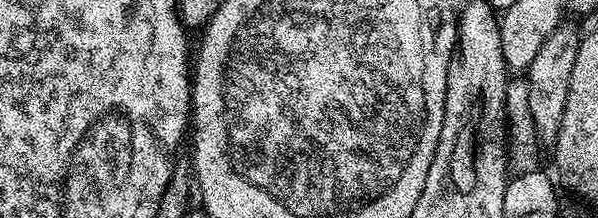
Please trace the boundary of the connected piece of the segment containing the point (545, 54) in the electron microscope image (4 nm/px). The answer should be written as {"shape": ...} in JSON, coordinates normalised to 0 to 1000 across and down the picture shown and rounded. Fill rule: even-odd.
{"shape":[[[935,115],[903,206],[903,243],[890,261],[890,298],[881,307],[876,358],[883,390],[883,500],[890,500],[893,596],[908,661],[925,661],[933,628],[936,555],[943,537],[943,482],[950,482],[950,390],[957,372],[957,317],[963,298],[963,243],[970,225],[973,179],[970,142],[960,124]]]}

